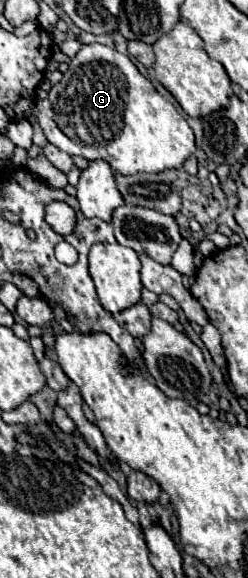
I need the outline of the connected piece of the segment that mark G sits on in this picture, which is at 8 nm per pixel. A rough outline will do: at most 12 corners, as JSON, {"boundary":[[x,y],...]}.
{"boundary":[[83,45],[33,115],[121,175],[179,169],[193,129],[127,55]]}

